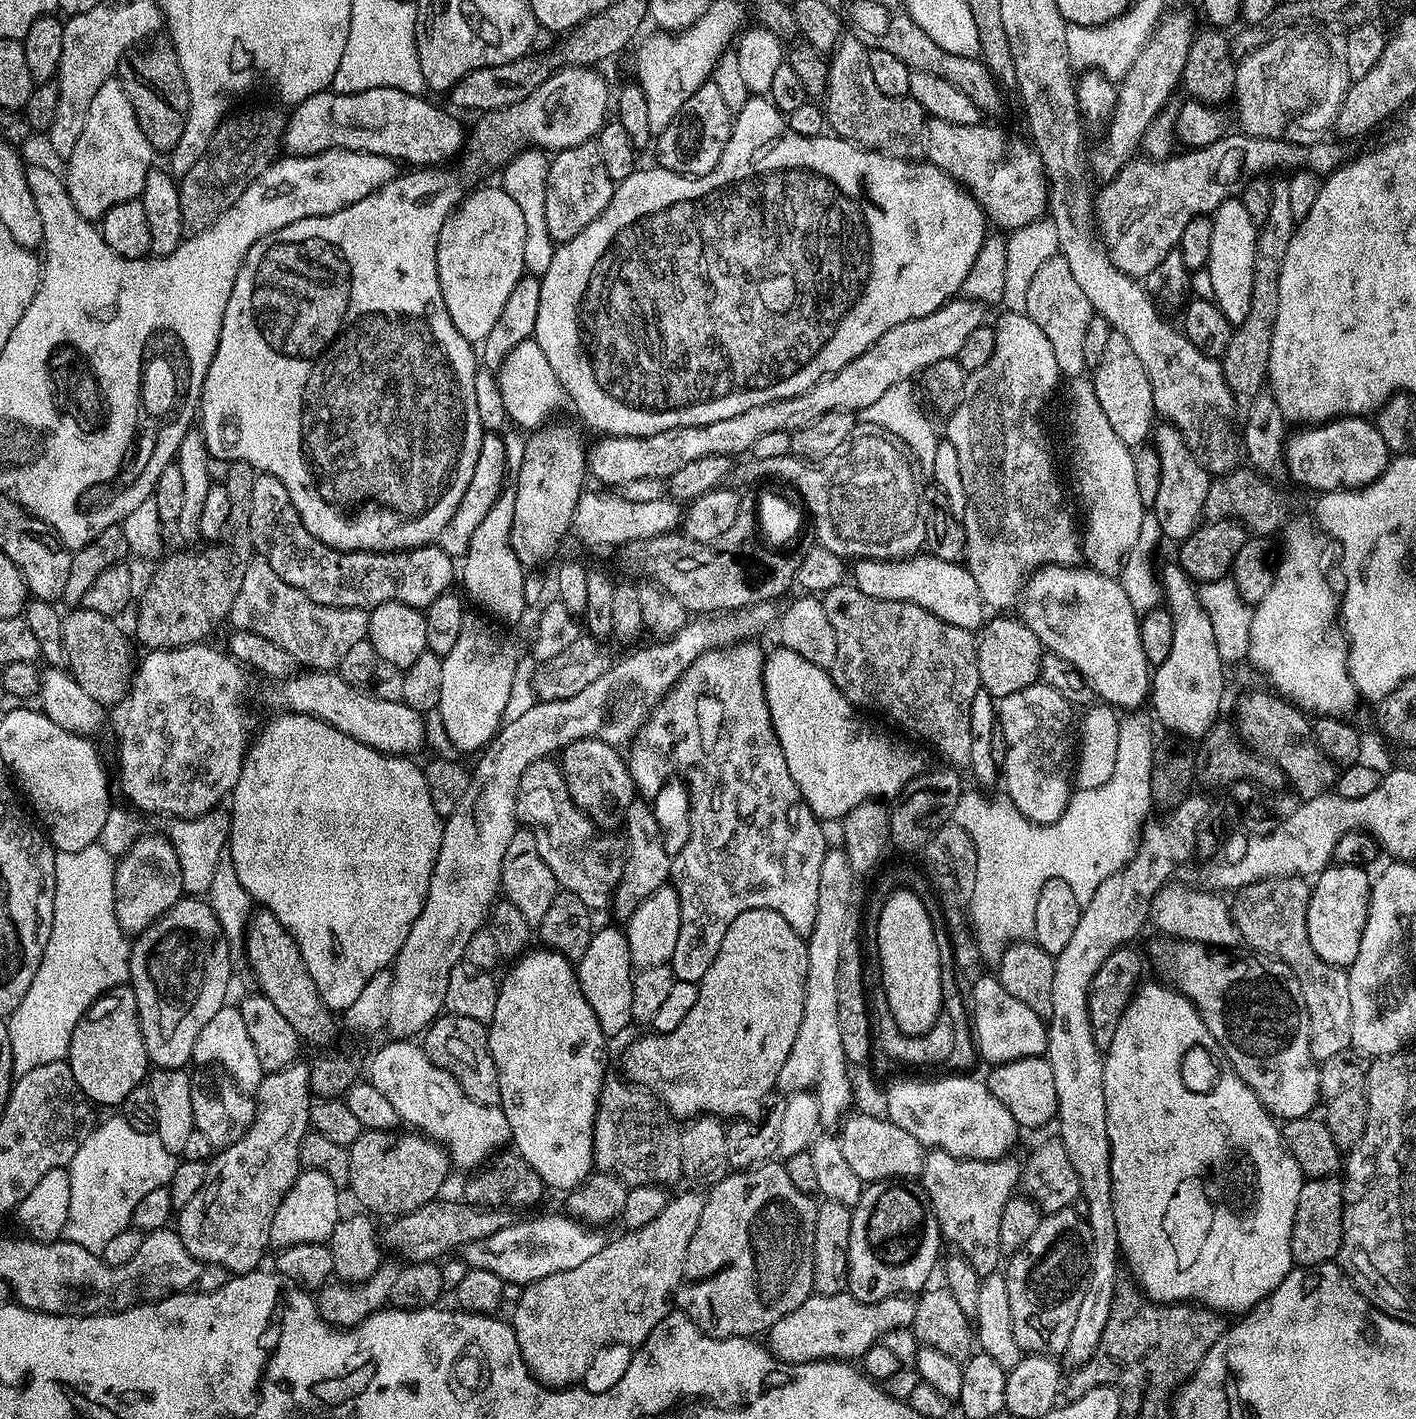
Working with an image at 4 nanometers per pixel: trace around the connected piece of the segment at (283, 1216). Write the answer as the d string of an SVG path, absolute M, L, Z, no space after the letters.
M304 1170L297 1176L294 1186L282 1198L270 1226L269 1245L279 1250L295 1244L323 1244L332 1236L334 1226L342 1219L340 1196L336 1184L318 1170Z

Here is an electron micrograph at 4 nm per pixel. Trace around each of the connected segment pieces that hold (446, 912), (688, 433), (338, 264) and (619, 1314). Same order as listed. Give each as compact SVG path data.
M771 603L754 604L750 608L738 608L723 614L708 614L703 618L689 619L684 628L668 640L652 642L649 648L640 648L637 652L630 653L625 660L617 659L600 678L595 678L590 686L586 686L574 697L562 701L541 700L530 706L530 710L526 710L526 714L521 714L515 722L504 724L483 747L476 769L471 769L466 794L462 794L458 810L454 810L454 814L450 814L443 821L442 842L438 858L434 862L434 870L430 874L430 890L426 894L422 914L414 918L414 926L410 926L410 934L406 934L406 942L402 942L402 950L396 955L394 967L391 969L392 985L388 995L386 1028L387 1031L392 1031L393 1037L415 1037L415 1032L423 1033L428 1025L445 1011L444 999L446 986L450 982L450 970L462 963L470 938L474 938L474 934L485 927L488 914L501 891L502 858L506 858L506 846L510 846L510 838L514 838L518 827L518 782L522 782L526 766L551 757L570 742L578 742L582 738L594 738L617 746L627 745L637 730L647 722L649 714L659 706L662 698L680 681L684 671L700 655L711 648L731 648L750 637L756 638L771 620L773 623L777 619L777 609L772 608L775 607Z
M953 298L922 318L907 320L886 330L886 334L882 334L882 338L878 338L878 342L870 345L865 352L858 354L858 358L842 366L842 370L824 377L801 396L754 406L742 414L734 414L734 418L722 418L722 422L662 430L649 436L601 435L597 439L600 441L592 449L587 449L587 471L591 479L593 476L594 479L613 486L635 482L638 478L667 481L674 470L710 454L739 457L739 452L747 453L754 446L754 441L761 434L770 434L770 430L791 433L797 428L806 427L811 420L816 420L827 412L859 413L861 408L878 402L878 398L882 398L882 394L886 394L890 386L919 377L934 362L955 358L968 335L986 322L984 312L985 305L979 300Z
M420 166L408 170L405 174L397 174L386 186L379 188L374 194L362 198L362 202L354 202L334 214L302 218L290 226L282 226L282 230L274 230L270 235L262 237L246 254L242 266L238 270L238 278L234 278L234 290L230 290L230 302L226 302L226 314L222 314L222 330L218 338L218 346L214 350L214 358L210 362L210 370L204 379L204 389L200 392L198 424L204 434L209 457L213 460L231 462L241 460L257 473L273 476L286 486L286 494L290 494L290 502L294 502L294 510L302 518L306 530L314 534L326 546L336 548L339 552L407 552L409 548L423 548L439 537L442 526L450 522L454 510L458 510L458 502L462 502L462 494L466 494L466 486L470 486L470 478L474 478L474 466L478 466L478 450L482 450L484 427L478 418L478 401L474 399L474 374L478 367L478 352L473 341L462 338L446 310L446 302L442 298L442 286L438 282L438 266L436 251L438 250L438 234L442 234L442 226L452 209L464 199L466 187L464 180L448 166Z
M696 1192L673 1195L668 1204L646 1226L625 1231L617 1240L609 1239L594 1258L589 1258L574 1270L562 1270L527 1285L510 1315L510 1323L518 1338L518 1350L526 1362L532 1377L546 1388L567 1388L581 1383L580 1380L592 1368L592 1359L599 1348L617 1344L620 1348L635 1350L646 1342L658 1322L668 1315L670 1301L684 1279L686 1250L694 1230L698 1230L698 1218L702 1218L704 1196Z

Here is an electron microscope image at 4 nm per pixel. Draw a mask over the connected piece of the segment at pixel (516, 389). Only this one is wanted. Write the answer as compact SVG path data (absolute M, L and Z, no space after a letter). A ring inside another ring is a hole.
M536 339L518 342L512 345L510 354L500 363L496 377L502 402L506 406L506 414L513 425L528 430L540 430L549 423L552 411L562 401L562 389L554 370L550 370L550 362L546 362L546 354L542 354L542 346Z

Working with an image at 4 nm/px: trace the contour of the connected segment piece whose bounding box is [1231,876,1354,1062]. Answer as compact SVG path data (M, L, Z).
M1274 876L1266 880L1259 880L1257 884L1246 884L1239 889L1240 896L1231 905L1232 917L1240 931L1241 941L1246 945L1249 944L1249 949L1255 950L1257 953L1263 954L1265 957L1281 960L1286 966L1290 966L1290 970L1294 974L1294 978L1298 978L1298 986L1302 986L1302 998L1306 1002L1306 1010L1310 1018L1310 1050L1312 1051L1313 1061L1323 1062L1326 1058L1334 1058L1334 1054L1339 1052L1347 1052L1354 1044L1354 1029L1352 1026L1352 1015L1350 1014L1350 982L1348 981L1348 973L1343 968L1334 966L1330 962L1322 962L1322 958L1318 958L1318 954L1314 954L1314 946L1310 946L1310 934L1306 930L1306 910L1308 909L1308 900L1312 897L1312 889L1307 879L1299 876Z

